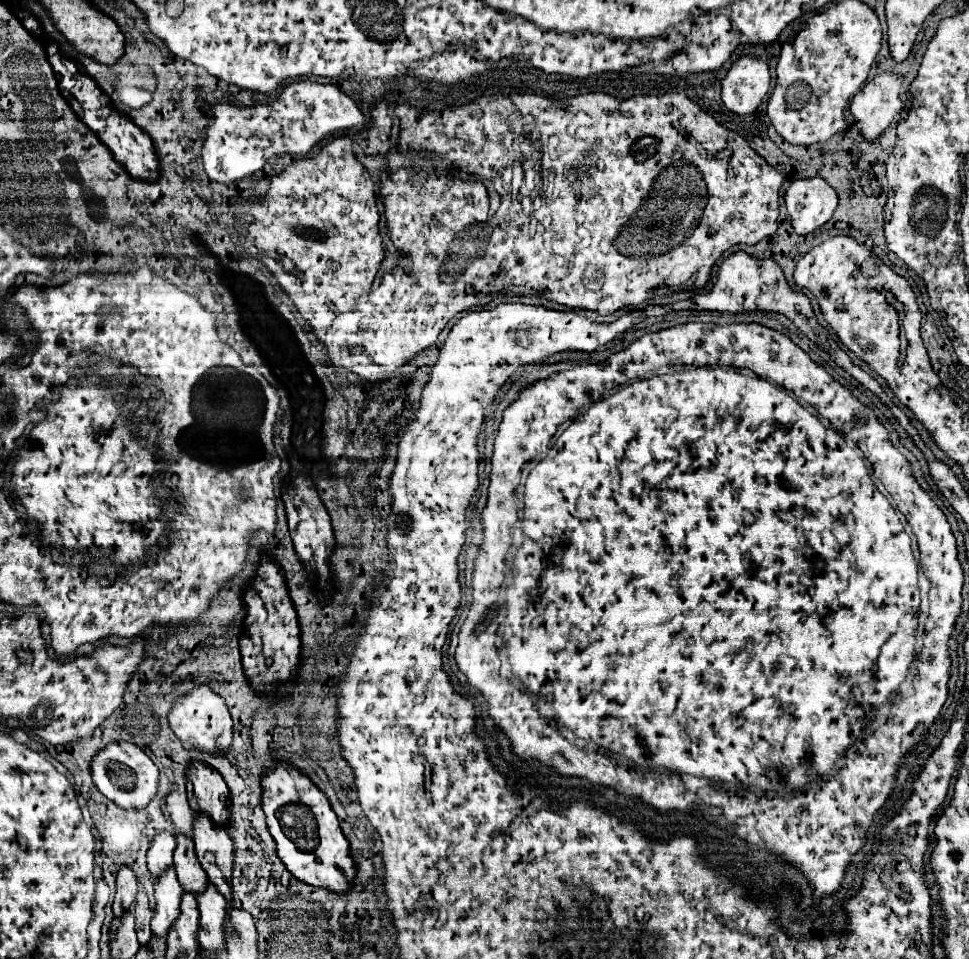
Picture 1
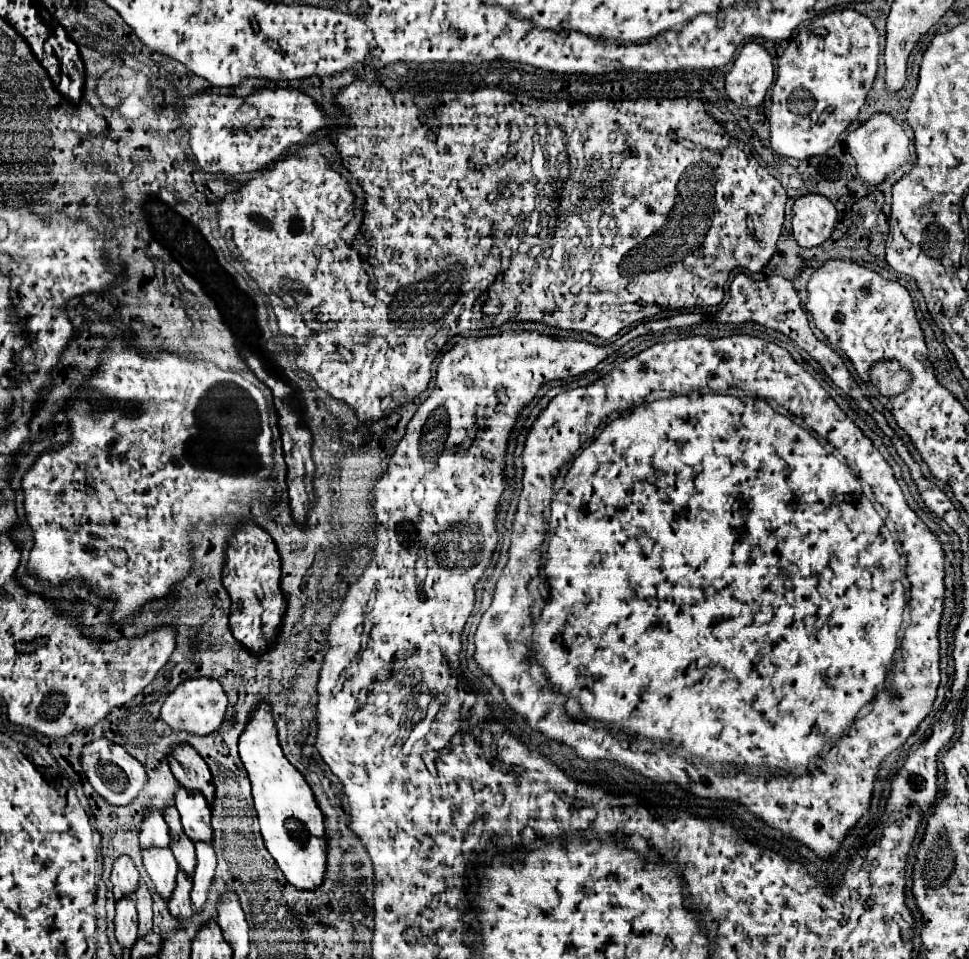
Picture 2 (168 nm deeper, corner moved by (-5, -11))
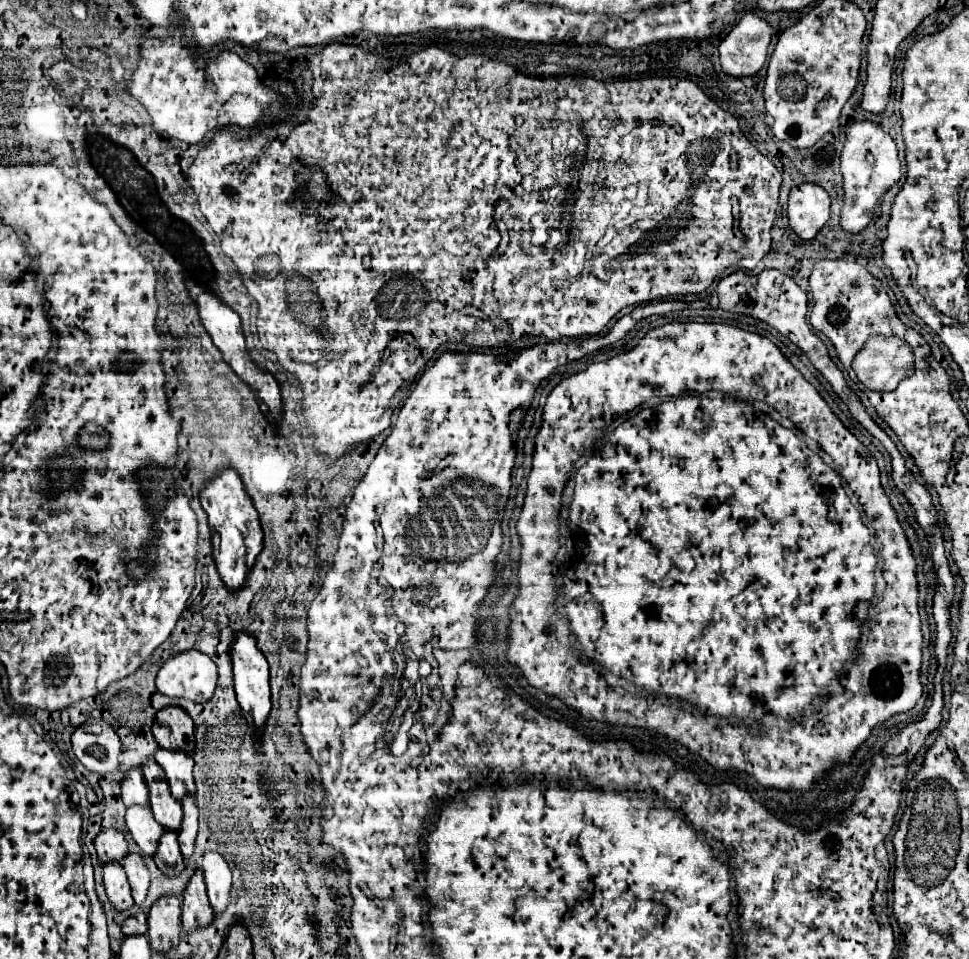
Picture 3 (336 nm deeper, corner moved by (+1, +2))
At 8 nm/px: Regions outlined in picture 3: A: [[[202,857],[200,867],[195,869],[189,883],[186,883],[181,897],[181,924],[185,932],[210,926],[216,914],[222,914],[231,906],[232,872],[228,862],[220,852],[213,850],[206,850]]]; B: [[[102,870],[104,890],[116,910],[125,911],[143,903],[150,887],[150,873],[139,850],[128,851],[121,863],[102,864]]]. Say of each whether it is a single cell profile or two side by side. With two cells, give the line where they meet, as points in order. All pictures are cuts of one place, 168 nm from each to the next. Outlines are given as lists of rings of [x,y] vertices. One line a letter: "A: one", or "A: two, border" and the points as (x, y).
A: two, border (200, 867), (208, 902), (215, 914)
B: two, border (120, 863), (125, 872), (134, 903)

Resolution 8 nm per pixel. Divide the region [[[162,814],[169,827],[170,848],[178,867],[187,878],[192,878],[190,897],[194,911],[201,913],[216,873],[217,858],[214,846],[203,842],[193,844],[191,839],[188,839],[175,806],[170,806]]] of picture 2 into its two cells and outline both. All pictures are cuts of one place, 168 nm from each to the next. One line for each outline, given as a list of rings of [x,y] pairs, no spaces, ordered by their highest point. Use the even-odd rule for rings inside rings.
[[[170,806],[163,812],[163,818],[167,822],[171,834],[171,852],[177,860],[178,867],[187,878],[193,878],[197,868],[197,856],[195,844],[188,839],[183,825],[180,823],[180,815],[175,806]]]
[[[196,843],[197,868],[192,878],[191,901],[195,913],[201,913],[216,873],[217,858],[214,846],[208,843]]]

